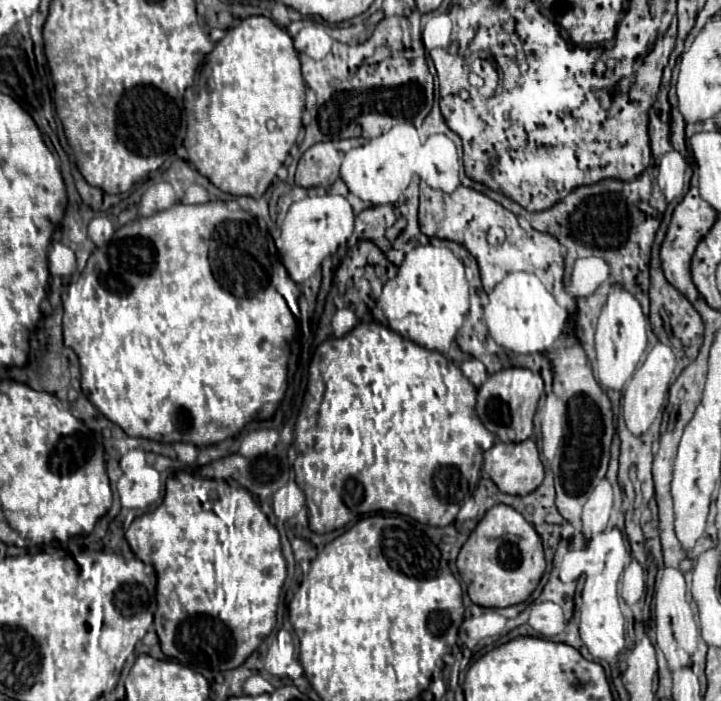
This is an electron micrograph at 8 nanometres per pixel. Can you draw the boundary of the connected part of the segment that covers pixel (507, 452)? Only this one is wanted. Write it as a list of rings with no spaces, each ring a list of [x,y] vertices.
[[[495,442],[485,454],[485,470],[505,494],[529,494],[543,482],[543,464],[535,442]]]

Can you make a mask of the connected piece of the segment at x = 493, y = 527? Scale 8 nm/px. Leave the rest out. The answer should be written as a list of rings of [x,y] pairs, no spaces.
[[[505,504],[493,506],[483,516],[457,556],[457,570],[471,602],[485,608],[507,608],[525,602],[539,586],[545,566],[543,544],[533,524]]]

